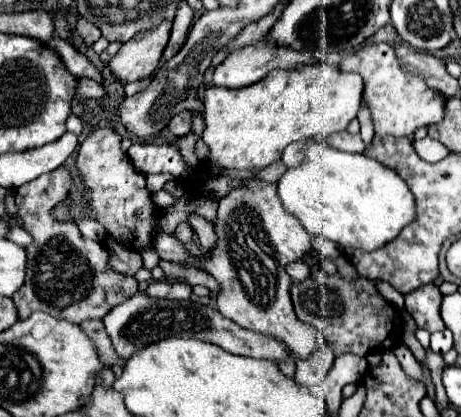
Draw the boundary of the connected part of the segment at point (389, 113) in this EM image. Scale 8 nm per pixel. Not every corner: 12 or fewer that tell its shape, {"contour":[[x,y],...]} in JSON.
{"contour":[[389,44],[343,56],[363,76],[375,134],[439,124],[445,96],[405,72]]}

